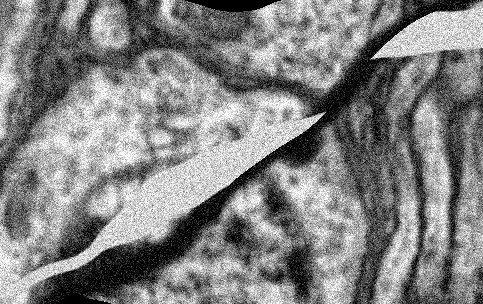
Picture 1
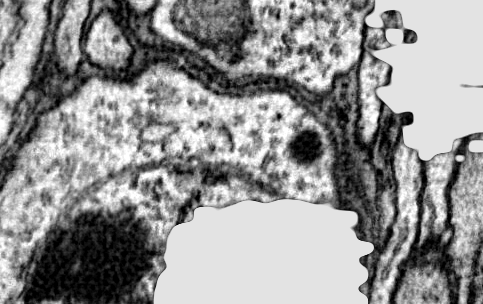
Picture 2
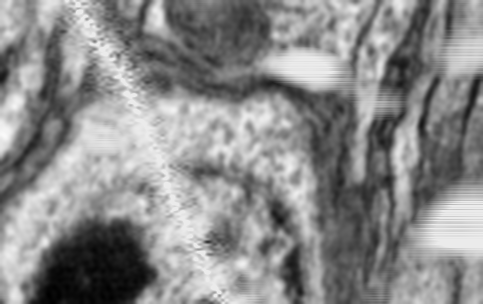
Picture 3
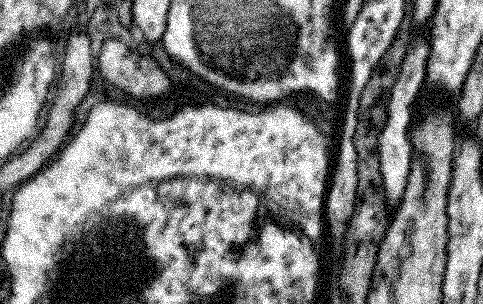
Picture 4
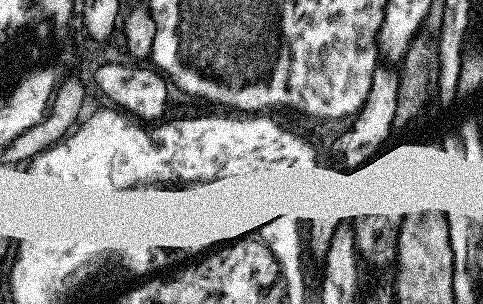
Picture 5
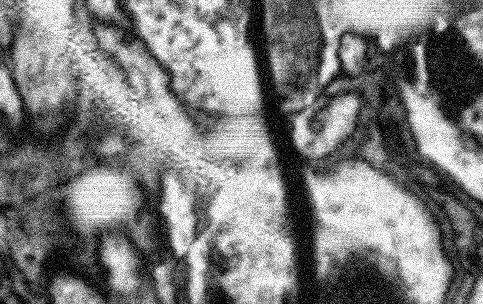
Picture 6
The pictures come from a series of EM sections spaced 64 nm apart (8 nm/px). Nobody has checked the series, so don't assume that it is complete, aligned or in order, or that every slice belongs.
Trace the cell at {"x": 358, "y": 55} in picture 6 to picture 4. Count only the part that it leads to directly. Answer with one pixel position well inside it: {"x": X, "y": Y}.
{"x": 150, "y": 11}

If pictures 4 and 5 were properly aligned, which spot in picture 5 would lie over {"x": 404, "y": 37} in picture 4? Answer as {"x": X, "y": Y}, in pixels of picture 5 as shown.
{"x": 435, "y": 12}

